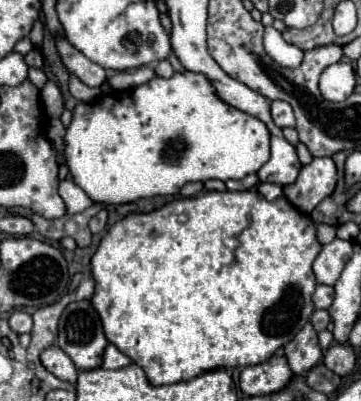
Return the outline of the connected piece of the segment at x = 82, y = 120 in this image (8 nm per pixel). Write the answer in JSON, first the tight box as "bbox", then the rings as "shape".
{"bbox":[65,71,269,205],"shape":[[[187,71],[171,79],[153,77],[141,87],[111,91],[93,103],[77,105],[65,135],[65,157],[75,183],[93,203],[121,205],[143,197],[175,195],[191,181],[227,181],[257,173],[269,157],[269,129],[257,117],[223,103],[203,75]]]}

